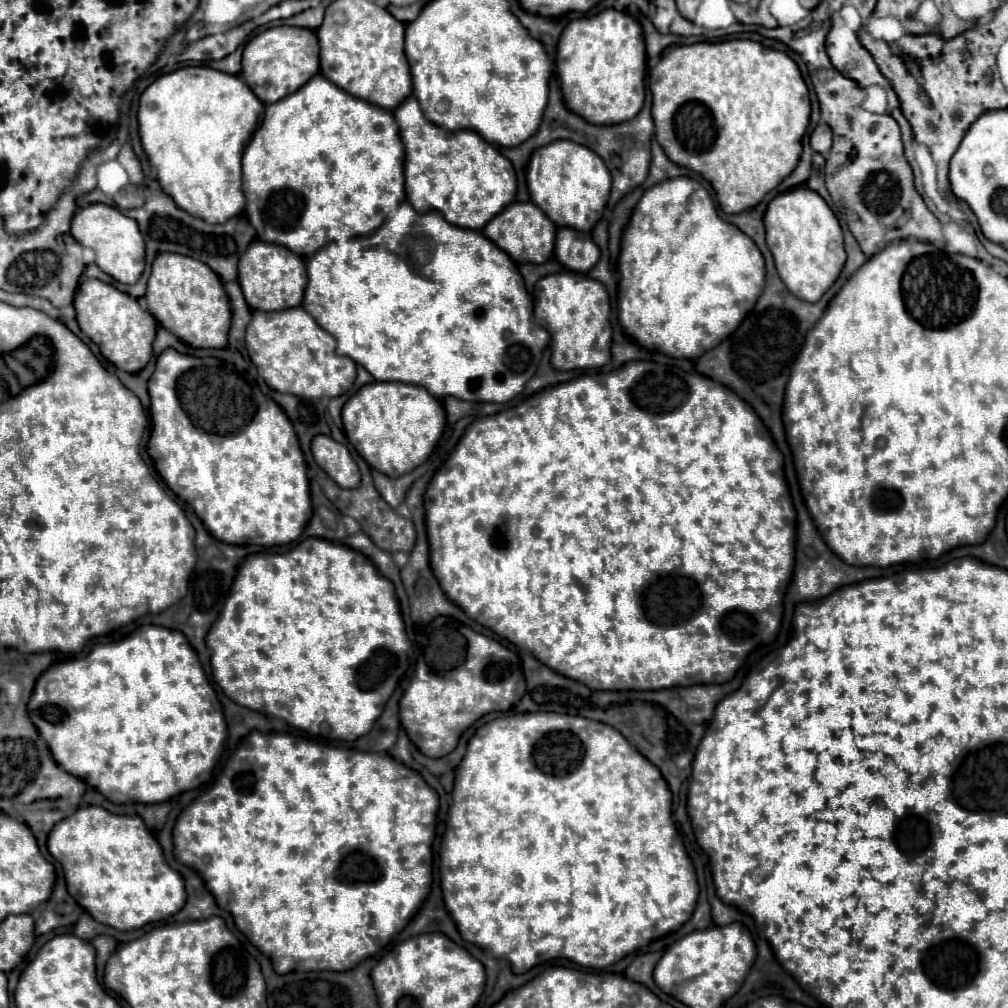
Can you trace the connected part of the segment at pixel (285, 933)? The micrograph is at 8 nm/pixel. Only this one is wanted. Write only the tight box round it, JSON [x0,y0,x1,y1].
[173,730,437,974]

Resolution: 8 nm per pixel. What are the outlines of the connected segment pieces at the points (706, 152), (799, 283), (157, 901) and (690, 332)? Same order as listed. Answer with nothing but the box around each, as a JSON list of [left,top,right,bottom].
[[649,40,811,214],[765,186,845,302],[47,806,185,930],[617,176,765,360]]

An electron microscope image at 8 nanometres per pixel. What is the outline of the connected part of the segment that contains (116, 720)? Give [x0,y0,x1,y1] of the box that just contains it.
[27,624,227,804]

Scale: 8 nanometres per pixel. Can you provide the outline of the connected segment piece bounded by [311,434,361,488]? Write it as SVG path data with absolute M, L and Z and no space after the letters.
M317 434L311 442L311 452L315 462L341 486L341 488L355 488L361 480L359 468L353 462L349 450L335 442L331 436Z

